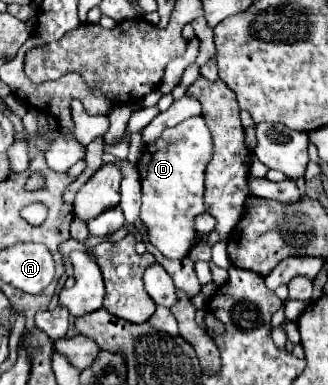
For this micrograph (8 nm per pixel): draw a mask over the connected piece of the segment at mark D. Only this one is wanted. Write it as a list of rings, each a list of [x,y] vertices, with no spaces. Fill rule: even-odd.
[[[192,116],[174,128],[166,128],[156,142],[146,144],[138,162],[142,182],[140,218],[148,228],[148,240],[164,258],[186,258],[196,242],[196,216],[208,212],[204,204],[204,172],[212,160],[212,138],[202,116]]]

